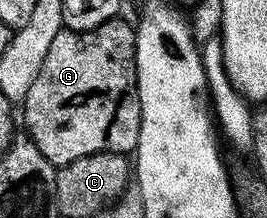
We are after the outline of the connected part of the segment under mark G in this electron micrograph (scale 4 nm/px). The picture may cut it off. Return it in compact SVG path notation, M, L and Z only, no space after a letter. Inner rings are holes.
M113 17L107 19L102 25L98 25L89 31L69 31L61 30L54 41L50 44L50 49L46 52L46 59L42 61L42 67L38 70L38 77L30 86L30 93L26 93L22 104L24 110L24 123L22 119L22 127L26 130L27 138L31 139L34 145L38 145L38 149L42 153L42 157L46 157L46 161L50 161L53 167L59 169L65 167L70 161L78 161L78 157L86 157L94 153L102 153L109 151L110 153L118 153L119 155L128 155L135 152L138 145L138 137L140 136L140 122L142 121L142 109L140 108L140 94L138 93L138 77L136 76L136 29L135 26L121 17Z

